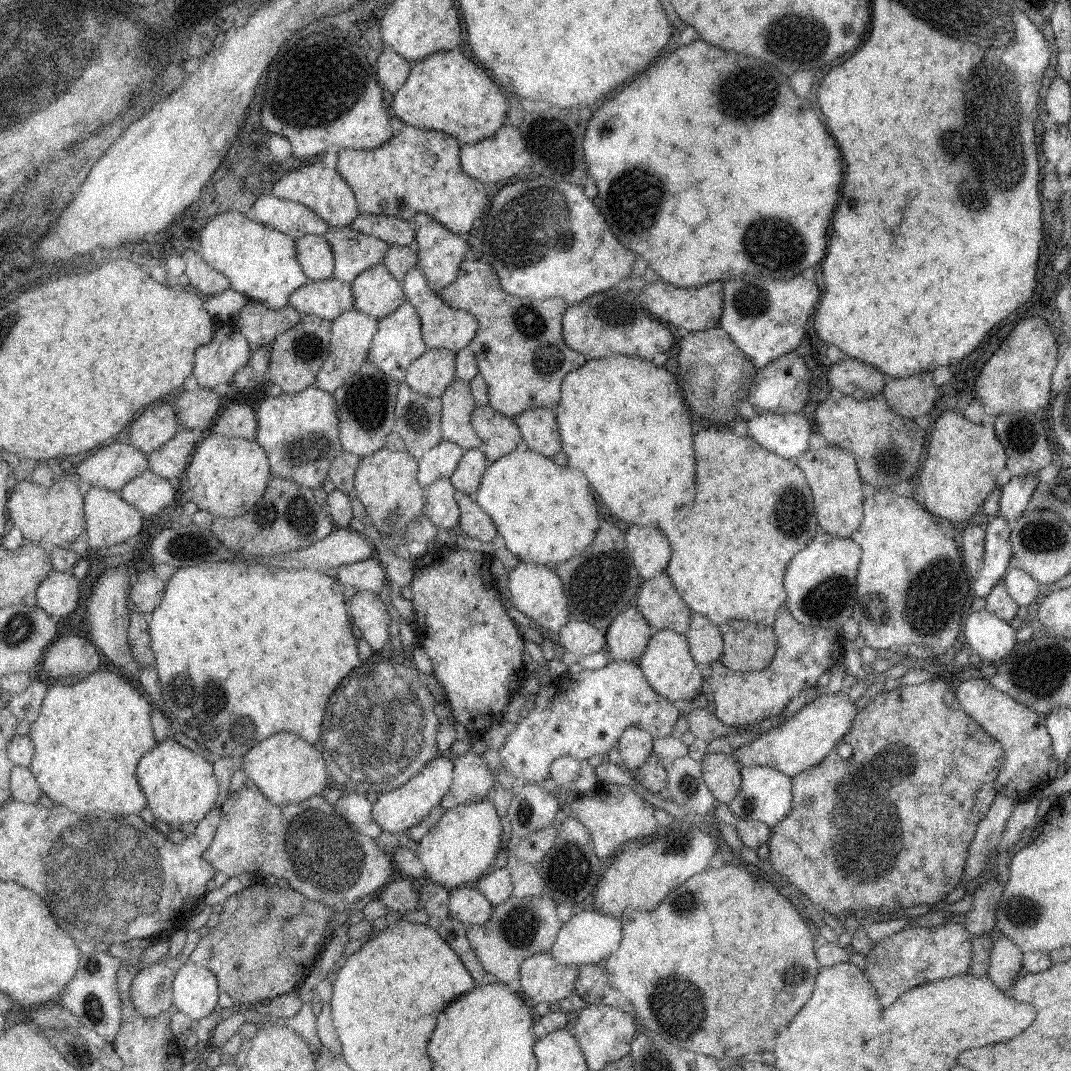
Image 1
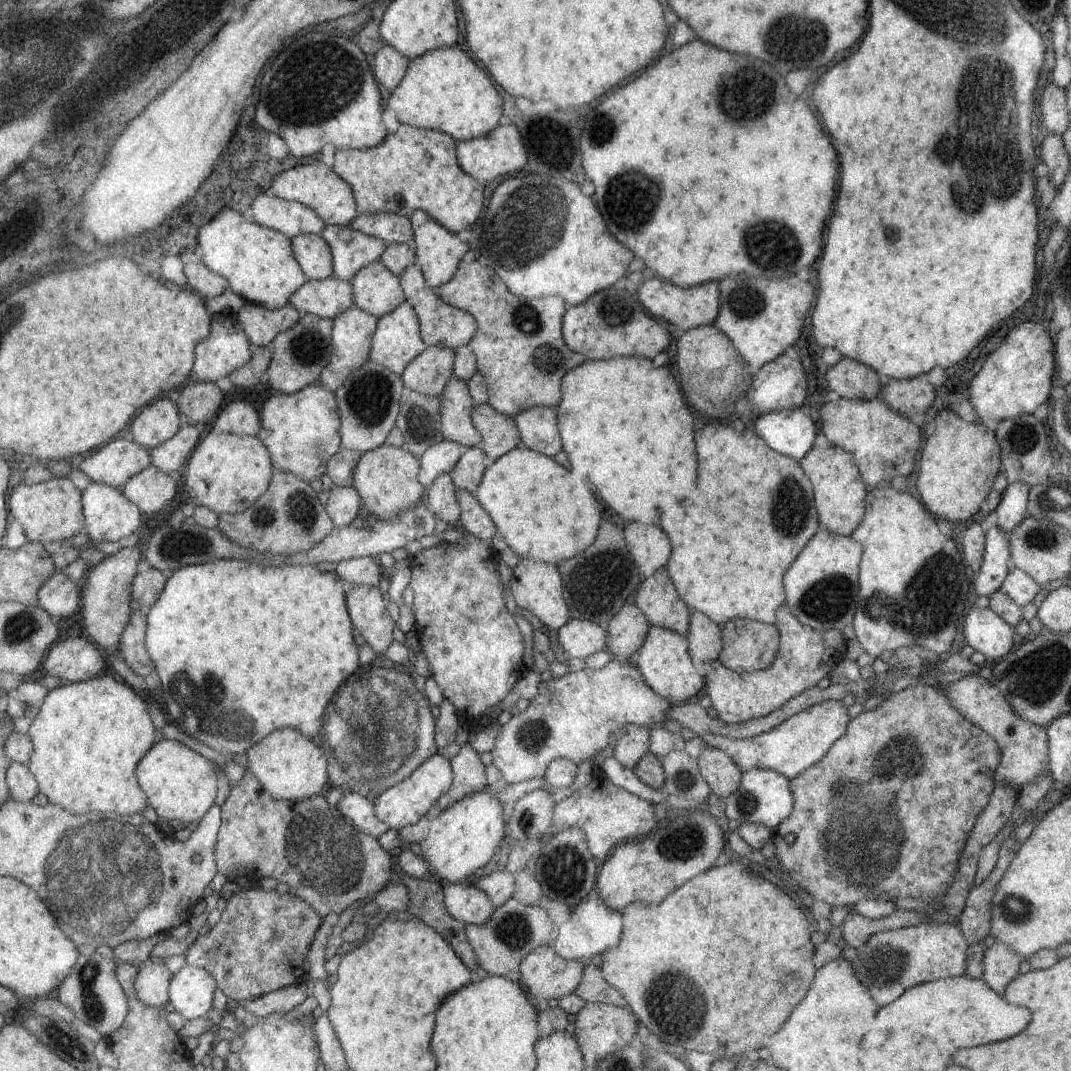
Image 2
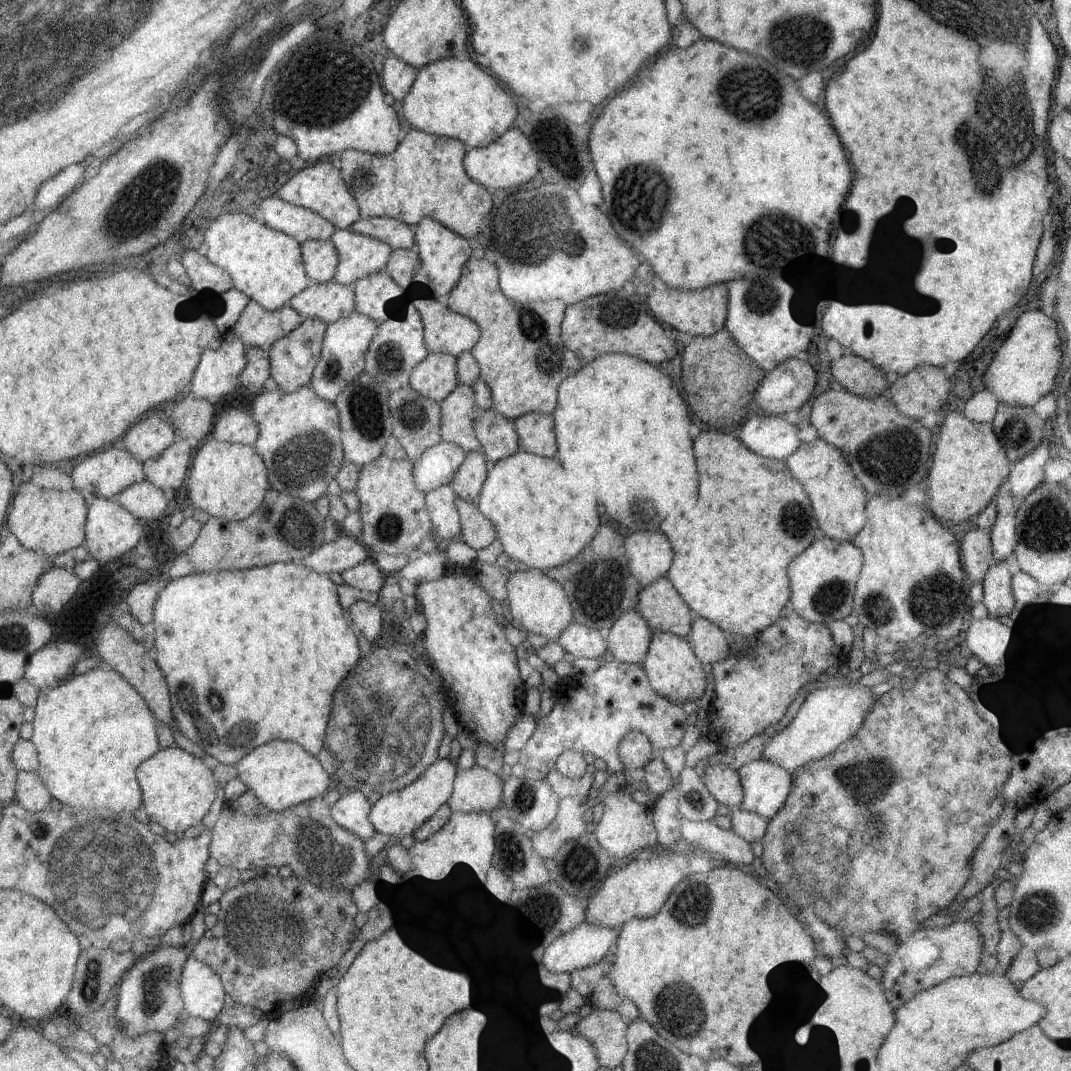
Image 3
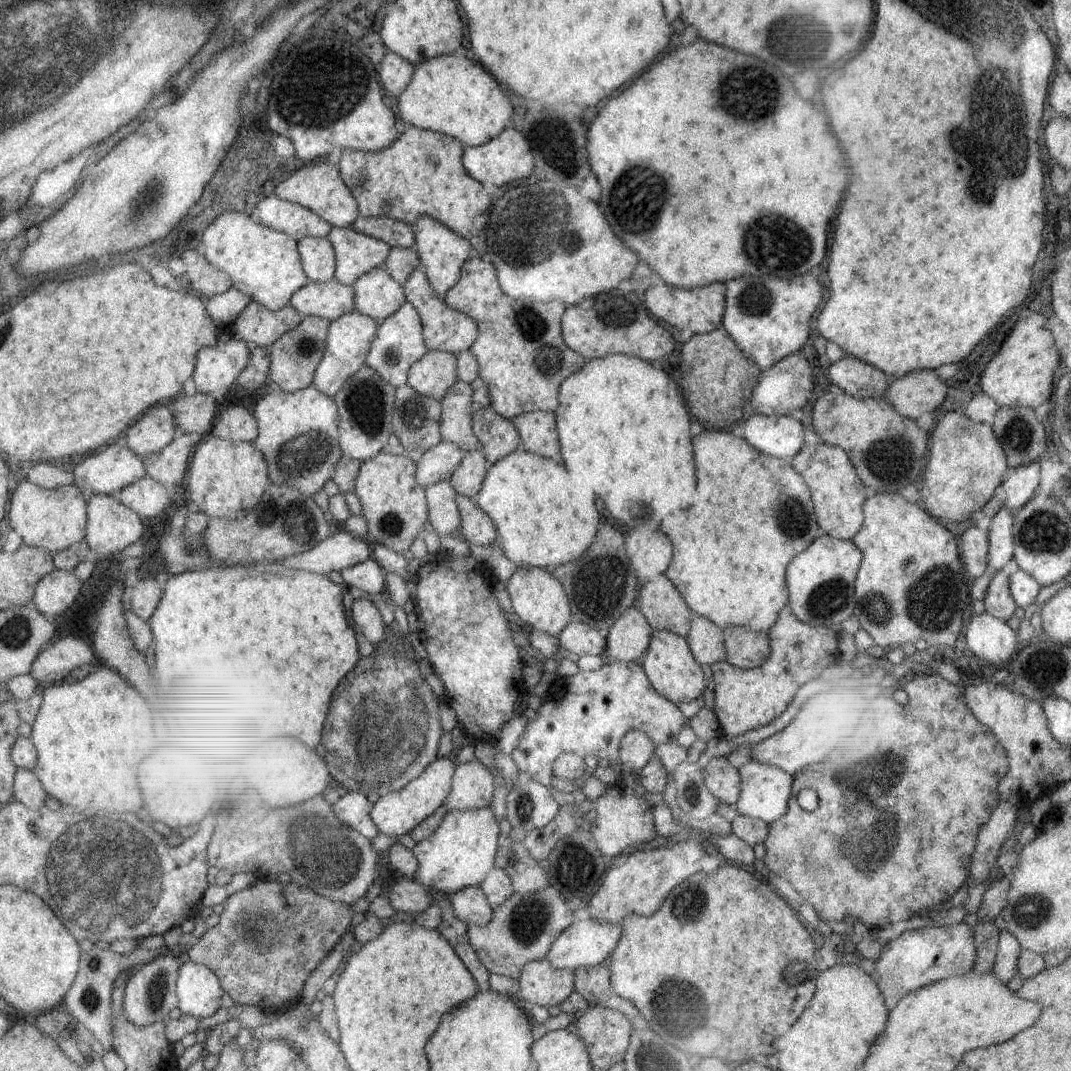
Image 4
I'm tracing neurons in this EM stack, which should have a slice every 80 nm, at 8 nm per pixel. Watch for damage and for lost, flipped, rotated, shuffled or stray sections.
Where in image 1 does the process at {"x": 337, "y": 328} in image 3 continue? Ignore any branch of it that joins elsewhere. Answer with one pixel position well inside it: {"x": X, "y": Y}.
{"x": 351, "y": 333}

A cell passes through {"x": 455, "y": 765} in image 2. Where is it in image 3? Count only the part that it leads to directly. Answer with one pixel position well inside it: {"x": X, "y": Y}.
{"x": 475, "y": 791}

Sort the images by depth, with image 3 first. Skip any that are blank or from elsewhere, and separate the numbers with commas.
3, 4, 1, 2

